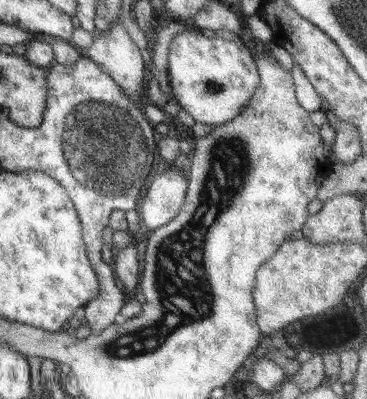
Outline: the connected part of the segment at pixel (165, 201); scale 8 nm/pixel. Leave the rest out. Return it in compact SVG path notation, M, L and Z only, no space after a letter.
M171 165L168 171L149 179L149 186L139 197L135 210L145 233L170 223L178 215L189 191L187 173Z

